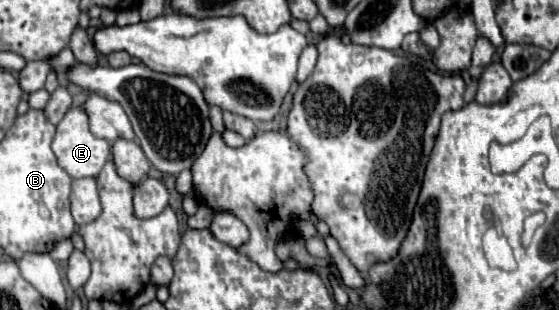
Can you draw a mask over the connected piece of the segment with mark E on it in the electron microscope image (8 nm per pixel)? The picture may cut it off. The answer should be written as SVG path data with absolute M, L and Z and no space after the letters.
M72 107L64 115L64 119L58 123L58 131L56 131L52 149L58 157L60 167L64 167L64 171L68 171L68 175L72 175L74 179L78 179L78 177L96 177L102 171L108 157L110 157L110 143L106 139L96 137L90 131L88 115L82 107Z

